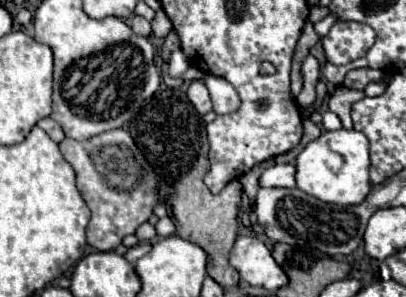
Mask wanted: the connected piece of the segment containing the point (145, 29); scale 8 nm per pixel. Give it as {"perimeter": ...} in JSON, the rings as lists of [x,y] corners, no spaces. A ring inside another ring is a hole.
{"perimeter":[[[134,16],[132,18],[132,30],[140,36],[150,36],[152,34],[152,28],[150,28],[150,22],[142,16]]]}

